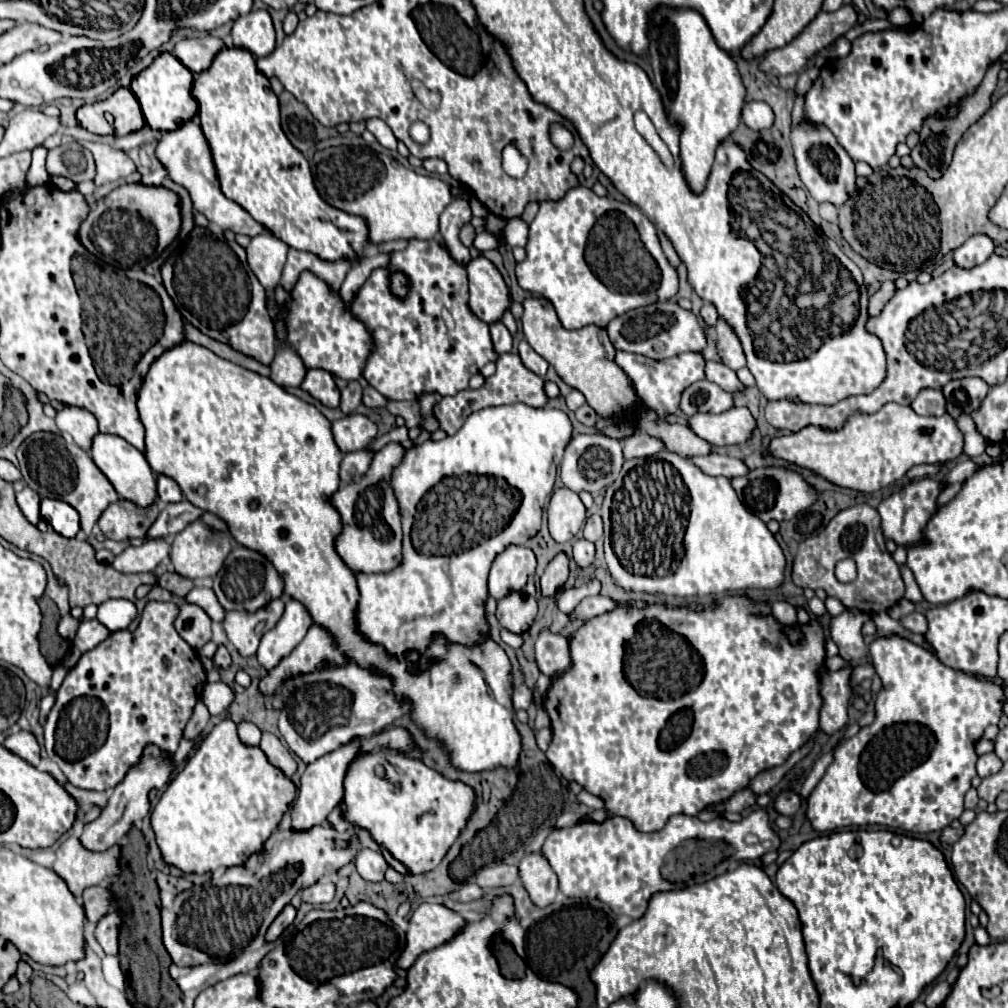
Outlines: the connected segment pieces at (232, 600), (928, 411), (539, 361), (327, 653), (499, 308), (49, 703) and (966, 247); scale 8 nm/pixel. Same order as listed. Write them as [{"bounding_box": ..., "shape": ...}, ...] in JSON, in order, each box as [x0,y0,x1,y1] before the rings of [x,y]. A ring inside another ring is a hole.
[{"bounding_box":[213,544,283,612],"shape":[[[235,544],[231,554],[227,556],[223,568],[213,578],[213,592],[217,594],[217,598],[225,610],[251,612],[251,610],[261,610],[263,606],[267,606],[267,602],[283,596],[283,578],[279,576],[275,566],[271,566],[271,562],[263,554],[259,554],[251,548],[245,548],[241,544]]]},{"bounding_box":[911,390,945,416],"shape":[[[921,390],[913,400],[911,408],[923,416],[943,416],[945,414],[945,398],[941,390]]]},{"bounding_box":[519,340,549,376],"shape":[[[521,340],[521,344],[519,344],[519,356],[521,356],[523,364],[525,364],[529,370],[533,370],[533,372],[539,374],[539,376],[545,376],[549,364],[547,364],[547,360],[545,360],[543,356],[539,356],[539,354],[529,346],[527,340]]]},{"bounding_box":[259,624,349,698],"shape":[[[313,624],[301,644],[261,678],[259,692],[271,698],[287,674],[311,674],[311,670],[319,670],[319,666],[345,666],[349,662],[347,654],[335,646],[331,632]]]},{"bounding_box":[465,256,509,324],"shape":[[[483,256],[471,260],[465,268],[467,268],[467,274],[469,274],[469,308],[473,310],[473,314],[477,318],[481,318],[487,324],[499,322],[503,318],[503,312],[509,308],[509,290],[507,290],[507,284],[505,284],[503,276]]]},{"bounding_box":[39,692,56,725],"shape":[[[56,692],[47,694],[39,701],[39,709],[40,709],[40,718],[39,721],[41,722],[41,725],[44,725],[47,716],[53,707],[56,700]]]},{"bounding_box":[953,234,995,268],"shape":[[[975,234],[955,250],[953,260],[961,268],[973,268],[985,262],[993,254],[993,250],[995,250],[995,242],[987,234]]]}]

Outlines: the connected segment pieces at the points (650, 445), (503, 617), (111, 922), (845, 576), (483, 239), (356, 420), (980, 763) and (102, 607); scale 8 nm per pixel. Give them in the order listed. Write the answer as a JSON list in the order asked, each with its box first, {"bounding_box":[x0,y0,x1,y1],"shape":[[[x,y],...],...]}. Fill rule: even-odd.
[{"bounding_box":[621,432,663,458],"shape":[[[639,432],[623,438],[621,444],[623,444],[625,458],[647,458],[647,456],[653,456],[663,450],[663,444],[657,438],[651,438],[647,434],[639,434]]]},{"bounding_box":[497,592,537,634],"shape":[[[511,592],[497,602],[499,624],[515,634],[523,634],[533,624],[537,614],[537,602],[527,592]]]},{"bounding_box":[95,910,123,954],"shape":[[[111,910],[97,924],[95,938],[97,938],[97,942],[103,946],[103,950],[107,954],[117,954],[117,950],[119,950],[121,924],[123,924],[123,914],[119,910]]]},{"bounding_box":[835,560,857,582],"shape":[[[841,560],[835,568],[835,576],[841,580],[841,582],[851,582],[857,578],[857,570],[855,570],[855,562],[853,560]]]},{"bounding_box":[473,232,499,252],"shape":[[[481,232],[481,234],[477,234],[477,236],[475,236],[473,246],[475,246],[479,252],[483,252],[483,250],[499,248],[499,242],[497,242],[497,238],[495,238],[495,236],[489,236],[487,232]]]},{"bounding_box":[333,414,375,452],"shape":[[[349,414],[333,422],[333,436],[341,452],[355,452],[367,448],[375,434],[375,424],[363,414]]]},{"bounding_box":[977,752,1003,778],"shape":[[[989,752],[989,754],[979,756],[979,760],[977,760],[977,774],[981,778],[985,778],[985,776],[991,776],[991,774],[999,772],[1001,766],[1003,766],[1003,762],[993,752]]]},{"bounding_box":[97,598,137,632],"shape":[[[115,598],[99,604],[99,614],[97,620],[111,632],[115,630],[125,630],[129,624],[137,618],[137,608],[131,600],[125,598]]]}]

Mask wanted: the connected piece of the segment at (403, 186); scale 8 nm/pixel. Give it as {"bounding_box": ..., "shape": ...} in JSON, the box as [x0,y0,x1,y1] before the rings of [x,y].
{"bounding_box":[311,146,451,242],"shape":[[[337,146],[315,152],[311,160],[315,186],[331,206],[367,220],[369,242],[389,242],[399,238],[431,240],[439,234],[439,216],[451,204],[451,186],[435,176],[417,174],[387,154],[377,154],[369,146]]]}

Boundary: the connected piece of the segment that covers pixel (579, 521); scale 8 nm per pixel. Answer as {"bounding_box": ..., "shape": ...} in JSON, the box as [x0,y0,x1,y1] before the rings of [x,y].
{"bounding_box":[549,488,585,542],"shape":[[[559,488],[553,492],[549,502],[549,532],[557,542],[569,542],[581,530],[585,522],[585,506],[577,492]]]}

